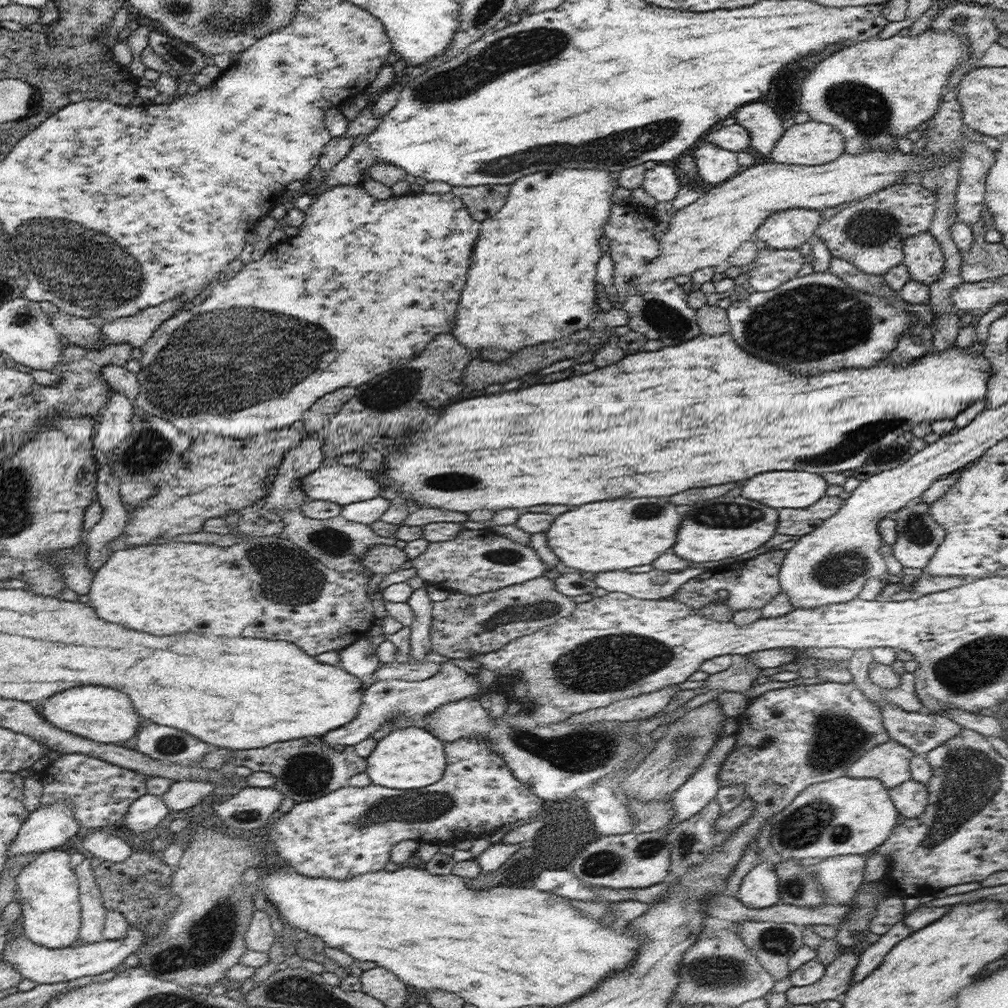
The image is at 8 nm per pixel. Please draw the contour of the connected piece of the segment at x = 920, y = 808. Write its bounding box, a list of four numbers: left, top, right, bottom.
[889,778,929,819]

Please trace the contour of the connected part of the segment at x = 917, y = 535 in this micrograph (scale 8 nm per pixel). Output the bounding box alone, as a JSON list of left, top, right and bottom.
[891,501,946,569]

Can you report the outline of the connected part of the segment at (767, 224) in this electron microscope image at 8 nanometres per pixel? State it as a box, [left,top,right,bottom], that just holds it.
[756,208,822,248]

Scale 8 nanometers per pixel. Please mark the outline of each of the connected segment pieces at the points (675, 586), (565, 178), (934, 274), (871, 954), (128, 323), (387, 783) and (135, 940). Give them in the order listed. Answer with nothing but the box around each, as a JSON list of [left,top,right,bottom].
[[593,567,705,600],[453,170,629,352],[903,231,945,285],[851,917,910,985],[101,300,188,348],[365,724,446,790],[1,926,144,984]]

